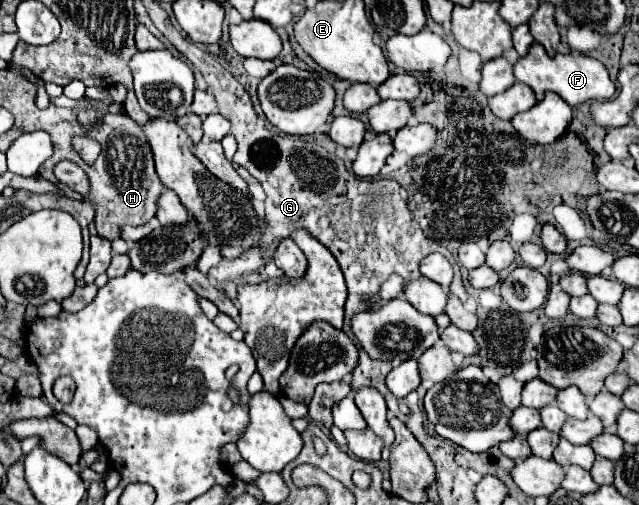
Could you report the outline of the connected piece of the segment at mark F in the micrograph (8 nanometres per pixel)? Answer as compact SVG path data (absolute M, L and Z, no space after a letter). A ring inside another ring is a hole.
M533 43L533 47L527 51L527 55L519 57L519 61L513 65L513 71L515 71L515 79L519 83L529 85L535 91L535 97L539 101L543 99L545 91L555 91L571 107L581 105L583 101L589 101L589 99L603 101L603 99L611 99L615 95L615 85L609 79L609 73L603 67L603 63L599 63L593 57L581 55L581 53L569 53L569 55L557 53L555 57L549 57L545 53L543 45L539 45L539 43Z

